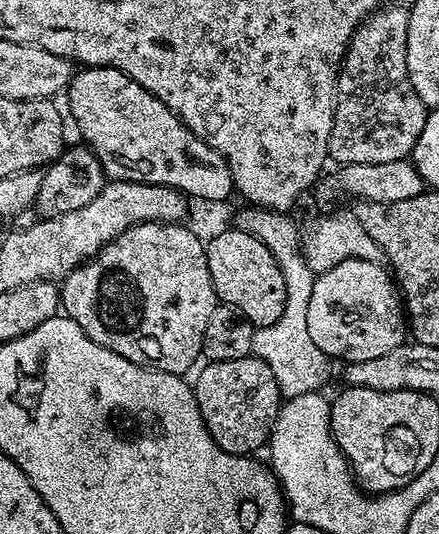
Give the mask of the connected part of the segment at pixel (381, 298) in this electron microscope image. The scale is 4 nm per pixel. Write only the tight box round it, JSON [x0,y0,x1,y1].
[307,259,405,362]

